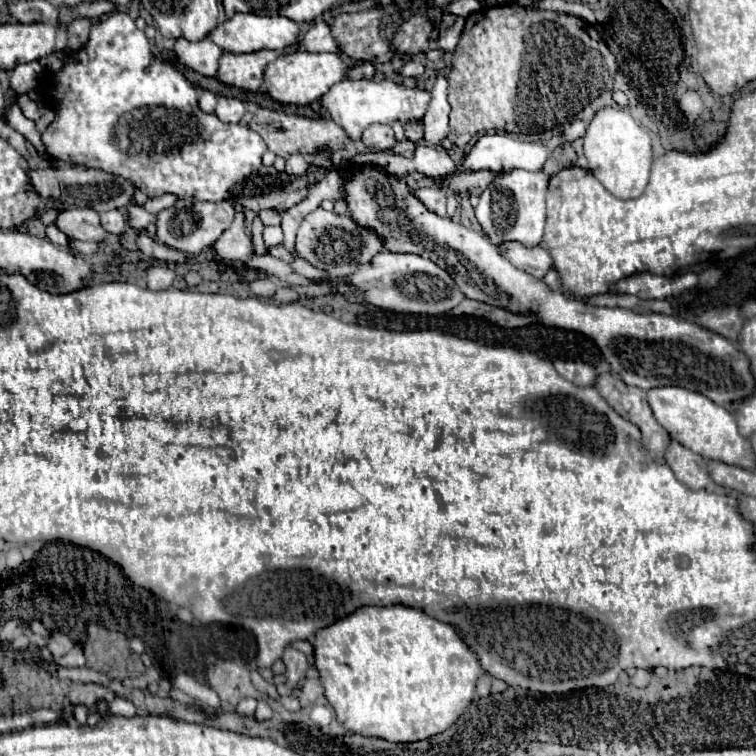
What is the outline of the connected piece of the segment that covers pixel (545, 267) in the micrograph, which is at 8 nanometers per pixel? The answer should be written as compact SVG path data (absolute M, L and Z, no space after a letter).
M503 243L499 249L515 267L527 271L529 275L535 275L535 279L543 279L545 273L553 269L553 259L543 247L527 249L519 243Z

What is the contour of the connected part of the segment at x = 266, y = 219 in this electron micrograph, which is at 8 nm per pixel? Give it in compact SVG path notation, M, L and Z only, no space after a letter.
M261 211L259 217L263 221L263 225L281 225L285 211Z

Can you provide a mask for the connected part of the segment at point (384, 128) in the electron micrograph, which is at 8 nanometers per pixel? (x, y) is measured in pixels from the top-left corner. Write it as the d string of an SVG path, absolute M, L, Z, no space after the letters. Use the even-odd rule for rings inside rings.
M369 125L363 131L363 143L373 151L389 151L395 145L393 129L389 125Z

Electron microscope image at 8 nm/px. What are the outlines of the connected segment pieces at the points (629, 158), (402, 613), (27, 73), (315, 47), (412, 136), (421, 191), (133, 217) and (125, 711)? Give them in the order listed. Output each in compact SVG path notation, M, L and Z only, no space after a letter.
M621 107L601 109L589 123L583 141L589 171L603 183L607 191L611 191L617 199L637 199L639 195L643 195L653 163L651 137L641 125L635 123L629 111Z
M403 605L365 607L317 631L315 667L345 729L393 743L415 743L451 727L473 701L475 683L483 673L451 625Z
M37 61L21 63L11 73L11 87L15 89L15 93L27 93L35 87L37 75L39 75L39 63Z
M317 23L313 25L307 35L301 41L301 49L307 53L331 53L337 51L335 41L329 33L329 25L327 23Z
M407 123L405 125L405 135L407 135L407 139L409 141L413 141L413 143L419 143L421 139L423 139L423 123Z
M429 185L429 187L419 187L415 189L415 195L423 201L423 205L431 211L435 211L437 215L447 215L445 213L445 205L447 205L447 195L445 189L437 187L437 185Z
M129 205L129 225L135 229L135 231L141 231L145 229L149 223L153 223L153 215L147 213L143 207L139 205Z
M113 699L109 701L107 715L137 715L137 709L127 699Z

